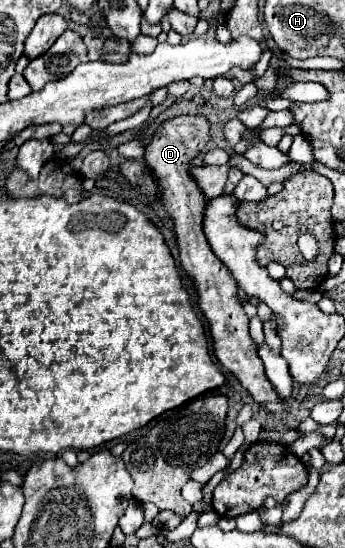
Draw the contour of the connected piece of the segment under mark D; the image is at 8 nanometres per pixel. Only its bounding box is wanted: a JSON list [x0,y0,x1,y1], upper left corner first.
[145,116,287,420]

